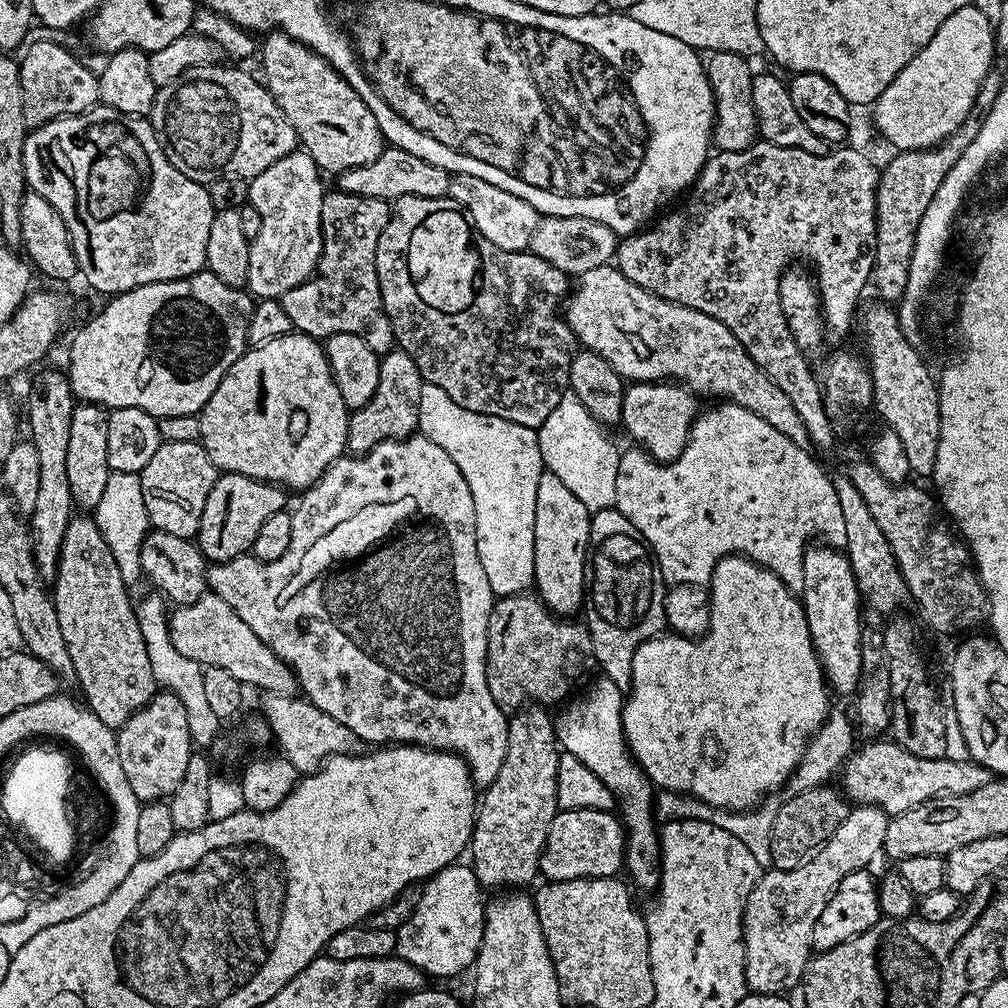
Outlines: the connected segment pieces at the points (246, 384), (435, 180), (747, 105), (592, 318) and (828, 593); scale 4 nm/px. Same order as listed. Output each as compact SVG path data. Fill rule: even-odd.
M294 330L282 338L274 338L274 342L245 350L238 362L226 370L222 382L218 382L198 415L202 426L199 443L204 445L217 470L279 484L285 490L307 490L317 484L320 475L341 459L348 447L350 409L342 402L323 343L305 332Z
M385 147L374 162L366 162L366 166L354 166L350 170L339 173L339 191L350 194L362 194L366 198L378 198L395 202L403 196L421 196L422 198L438 198L449 195L448 183L450 174L442 166L434 166L434 162L426 162L418 158L418 154L410 154L401 148Z
M714 52L707 57L708 83L716 103L716 120L712 123L711 143L716 152L737 152L757 143L754 97L750 95L754 68L748 64L751 63L745 57L733 52Z
M611 263L582 273L567 297L562 315L577 341L601 355L624 382L675 382L700 398L721 396L721 401L758 414L762 422L770 422L778 434L790 438L798 447L813 447L790 398L746 354L738 338L718 318L670 302L630 282Z
M809 546L804 550L802 578L804 590L802 603L804 617L810 630L812 645L820 659L820 669L833 693L851 697L859 686L862 674L862 650L860 649L860 591L847 555L827 546Z

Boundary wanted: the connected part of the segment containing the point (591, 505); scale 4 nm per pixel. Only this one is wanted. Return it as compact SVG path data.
M566 394L538 429L545 469L558 474L559 480L573 492L578 502L582 502L582 506L588 508L589 513L606 510L616 502L614 489L620 452L607 434L605 427L590 416L590 411L573 394Z

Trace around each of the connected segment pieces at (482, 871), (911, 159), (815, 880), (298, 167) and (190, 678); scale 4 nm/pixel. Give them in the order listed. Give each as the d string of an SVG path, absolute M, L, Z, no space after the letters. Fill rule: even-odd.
M525 703L516 712L508 716L508 741L506 742L506 758L502 758L502 770L498 770L498 778L494 778L494 782L490 782L490 786L483 789L482 795L478 800L476 809L476 821L472 824L472 838L470 841L470 856L472 852L472 860L470 859L470 867L474 870L474 874L478 878L481 889L496 888L492 890L512 890L517 886L528 886L532 879L537 879L540 871L540 855L546 846L546 834L550 834L550 822L554 822L558 807L556 803L556 779L558 778L558 764L561 755L561 749L556 743L556 726L553 717L548 717L549 709L547 707Z
M989 70L986 78L980 82L980 87L975 89L974 99L966 112L968 117L961 122L957 132L950 133L949 131L931 148L915 148L912 152L897 151L896 157L888 165L883 165L876 191L876 257L870 281L871 287L873 289L876 287L876 292L880 295L877 297L883 303L893 306L900 303L909 277L911 254L914 251L918 224L927 206L930 205L930 200L937 193L943 178L954 166L954 162L961 157L966 146L969 146L970 142L977 137L983 119L990 112L998 96L1001 81L1001 74L996 73L996 70Z
M875 804L853 807L842 826L834 830L828 843L823 844L802 866L794 870L772 868L761 875L744 907L744 977L752 992L765 992L771 996L784 994L787 993L787 988L792 988L795 984L797 987L803 981L808 961L814 952L812 935L814 922L818 922L818 914L826 910L826 902L832 897L842 878L846 878L846 874L865 871L869 867L868 863L876 855L879 857L883 853L889 819L888 813Z
M297 148L249 179L248 201L262 219L261 229L249 243L246 286L255 299L279 299L315 272L324 245L321 216L326 186L321 177L322 170L308 152Z
M148 596L141 604L139 601L135 605L136 617L142 626L142 638L146 638L146 654L150 654L150 670L154 670L157 685L165 692L174 693L182 701L182 706L186 706L186 718L190 718L190 730L193 732L198 724L204 724L204 720L216 717L208 716L210 702L205 697L206 690L202 683L204 668L186 658L186 654L178 654L178 646L174 646L168 629L169 609L164 609L165 601L156 596Z

